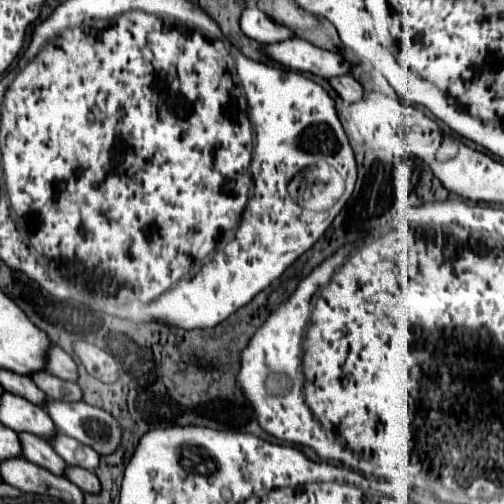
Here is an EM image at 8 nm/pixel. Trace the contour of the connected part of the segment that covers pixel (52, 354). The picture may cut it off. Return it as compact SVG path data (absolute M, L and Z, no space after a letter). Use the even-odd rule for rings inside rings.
M52 345L46 353L46 371L64 381L76 381L76 363L58 345Z

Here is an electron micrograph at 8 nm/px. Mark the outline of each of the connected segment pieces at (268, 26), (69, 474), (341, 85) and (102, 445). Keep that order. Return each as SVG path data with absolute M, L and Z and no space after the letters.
M248 5L242 11L240 29L244 31L244 35L248 35L250 39L254 39L254 41L258 41L262 45L284 41L284 39L292 37L292 33L284 25L278 25L276 21L272 21L256 5Z
M72 465L72 467L66 467L64 477L70 479L74 485L78 485L82 491L88 491L88 493L100 491L98 477L92 471L88 471L88 469L80 469L80 467L74 467Z
M338 75L338 77L328 77L328 83L330 87L342 97L342 101L348 101L348 103L354 103L354 101L360 101L362 99L362 85L352 77L352 75Z
M52 401L44 403L44 411L54 421L56 429L64 435L78 439L84 445L90 445L100 455L112 453L120 445L120 427L106 415L106 411L92 407L84 401Z

